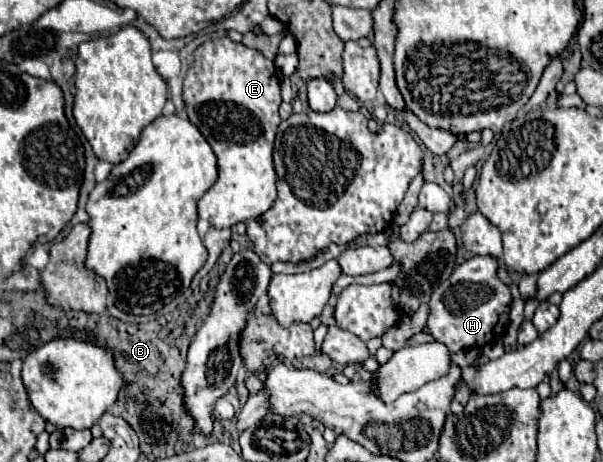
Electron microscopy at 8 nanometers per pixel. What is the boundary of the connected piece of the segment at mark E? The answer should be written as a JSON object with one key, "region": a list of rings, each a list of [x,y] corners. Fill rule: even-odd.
{"region":[[[229,38],[209,40],[193,56],[195,64],[183,84],[187,118],[201,128],[219,164],[217,182],[199,200],[199,218],[209,220],[215,228],[231,228],[265,214],[277,200],[273,142],[281,122],[279,74],[273,60]]]}

